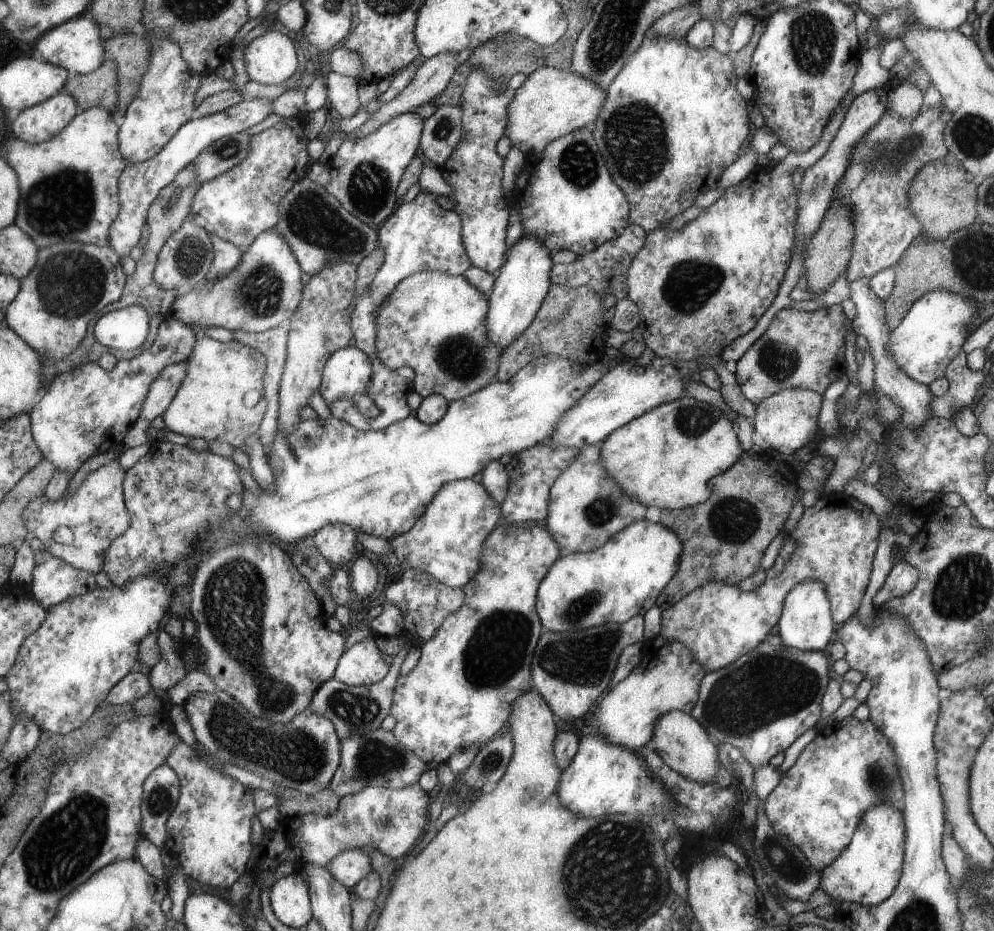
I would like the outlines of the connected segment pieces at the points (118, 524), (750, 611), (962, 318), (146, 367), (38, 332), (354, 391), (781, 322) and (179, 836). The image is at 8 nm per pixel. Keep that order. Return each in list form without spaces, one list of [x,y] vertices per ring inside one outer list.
[[[113,460],[90,472],[71,495],[66,490],[56,502],[44,496],[36,496],[22,510],[26,530],[40,540],[47,554],[52,554],[79,570],[98,574],[104,570],[109,547],[132,525],[132,516],[124,498],[126,474],[127,471],[119,460]]]
[[[844,493],[820,495],[814,505],[804,508],[804,514],[796,528],[788,531],[784,536],[780,554],[776,557],[772,568],[765,572],[766,578],[758,590],[746,593],[740,592],[737,585],[726,582],[706,582],[693,593],[686,594],[681,601],[662,611],[662,628],[658,637],[663,638],[665,644],[682,642],[684,646],[688,646],[693,652],[694,659],[705,668],[706,674],[720,671],[742,656],[754,652],[766,640],[772,628],[781,619],[785,599],[798,585],[809,580],[816,580],[816,582],[820,580],[825,584],[829,602],[832,604],[834,622],[839,626],[845,624],[854,614],[857,614],[858,606],[861,606],[865,599],[866,586],[872,581],[868,578],[872,578],[870,570],[872,570],[872,560],[875,560],[874,552],[878,546],[880,524],[876,530],[876,516],[870,510],[868,506],[864,506],[864,503]]]
[[[944,290],[926,293],[914,302],[904,321],[895,330],[890,330],[890,358],[915,382],[930,385],[945,377],[946,368],[952,358],[963,350],[963,345],[971,336],[970,328],[978,306],[960,294],[950,294]]]
[[[172,316],[159,323],[154,343],[137,358],[118,362],[110,372],[97,363],[80,366],[59,374],[43,392],[28,416],[32,420],[33,439],[44,458],[48,458],[55,468],[73,476],[88,458],[100,454],[104,442],[108,444],[108,450],[115,445],[121,446],[124,436],[141,417],[150,386],[162,370],[186,361],[193,353],[197,336],[192,327]]]
[[[65,242],[40,248],[40,260],[34,266],[29,277],[21,280],[21,293],[10,302],[7,318],[10,327],[29,344],[40,352],[41,357],[64,360],[79,346],[86,337],[90,321],[109,304],[122,298],[125,273],[120,264],[120,256],[112,246],[95,246],[86,242]]]
[[[346,346],[333,355],[326,362],[325,369],[322,370],[322,383],[319,392],[327,404],[338,400],[352,400],[357,404],[358,410],[366,418],[376,418],[379,416],[381,408],[377,403],[378,397],[374,395],[374,388],[371,388],[373,377],[372,358],[357,347]]]
[[[817,304],[812,311],[780,310],[766,332],[733,365],[742,394],[754,405],[782,390],[808,389],[824,395],[829,386],[847,372],[844,344],[849,327],[850,321],[840,305],[824,308]]]
[[[183,741],[170,754],[166,764],[176,770],[181,782],[180,801],[168,821],[169,848],[177,850],[179,864],[188,878],[198,881],[204,888],[230,889],[238,878],[250,871],[249,860],[256,853],[251,842],[252,819],[257,816],[253,794],[238,780],[202,762],[194,754],[194,748]]]

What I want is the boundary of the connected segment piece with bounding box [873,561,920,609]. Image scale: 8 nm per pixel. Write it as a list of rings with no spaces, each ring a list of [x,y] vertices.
[[[902,561],[894,564],[884,585],[873,598],[873,606],[878,609],[888,602],[890,598],[904,597],[918,585],[919,578],[919,571],[914,566]]]

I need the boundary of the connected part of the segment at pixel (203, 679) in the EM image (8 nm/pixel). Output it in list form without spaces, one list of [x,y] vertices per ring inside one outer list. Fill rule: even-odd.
[[[197,670],[188,672],[182,680],[178,680],[172,687],[166,687],[170,704],[179,710],[184,706],[184,702],[194,694],[216,692],[217,686],[213,678]]]

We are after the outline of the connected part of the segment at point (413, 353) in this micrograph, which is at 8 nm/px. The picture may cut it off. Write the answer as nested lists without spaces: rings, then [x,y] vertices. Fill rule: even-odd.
[[[440,270],[412,274],[398,284],[378,313],[376,357],[390,370],[407,367],[416,371],[418,379],[413,381],[413,392],[423,399],[432,394],[442,396],[448,403],[467,398],[485,389],[496,377],[500,366],[502,351],[490,344],[488,315],[488,296],[484,291],[477,290],[463,275],[444,274]]]

